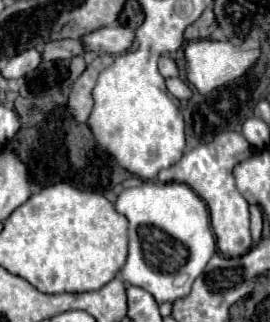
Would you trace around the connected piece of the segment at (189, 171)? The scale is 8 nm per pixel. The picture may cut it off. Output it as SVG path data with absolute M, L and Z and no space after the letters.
M224 131L212 143L200 145L200 147L184 153L178 163L174 163L170 169L164 169L162 173L158 173L160 183L168 183L168 181L186 183L190 189L194 189L194 193L198 193L204 199L204 203L210 209L212 227L214 227L216 241L218 241L216 243L218 251L224 257L242 257L242 253L248 253L252 247L248 203L238 193L234 175L232 175L234 165L238 165L240 161L246 161L248 157L252 157L252 147L242 137L242 133Z

